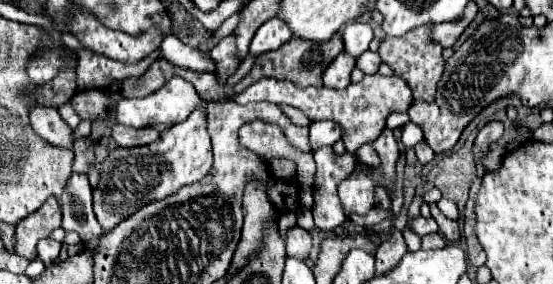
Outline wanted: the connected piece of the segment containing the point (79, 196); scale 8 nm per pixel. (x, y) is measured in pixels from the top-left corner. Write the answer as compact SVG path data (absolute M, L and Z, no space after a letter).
M72 174L68 182L66 194L60 198L62 206L62 228L74 230L80 234L82 242L88 242L102 234L102 226L98 224L92 210L92 188L88 178L82 174Z

